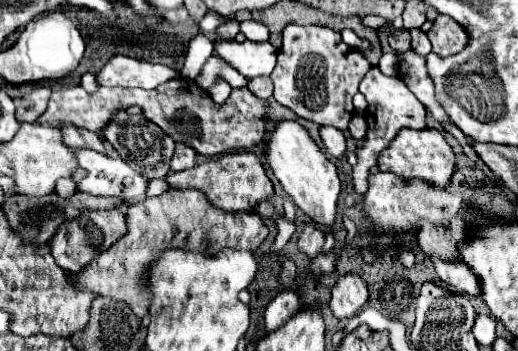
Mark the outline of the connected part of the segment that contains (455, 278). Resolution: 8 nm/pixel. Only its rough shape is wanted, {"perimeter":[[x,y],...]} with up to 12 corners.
{"perimeter":[[431,257],[453,293],[481,297],[481,283],[461,261]]}

